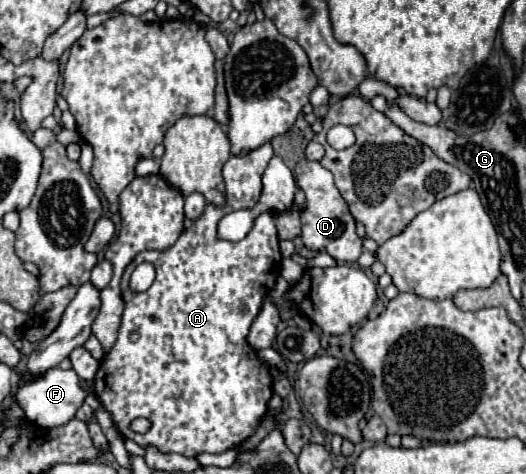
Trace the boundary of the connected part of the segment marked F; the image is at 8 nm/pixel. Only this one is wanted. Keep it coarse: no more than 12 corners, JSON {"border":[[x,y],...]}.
{"border":[[53,368],[17,390],[27,420],[57,428],[93,394],[75,370]]}

